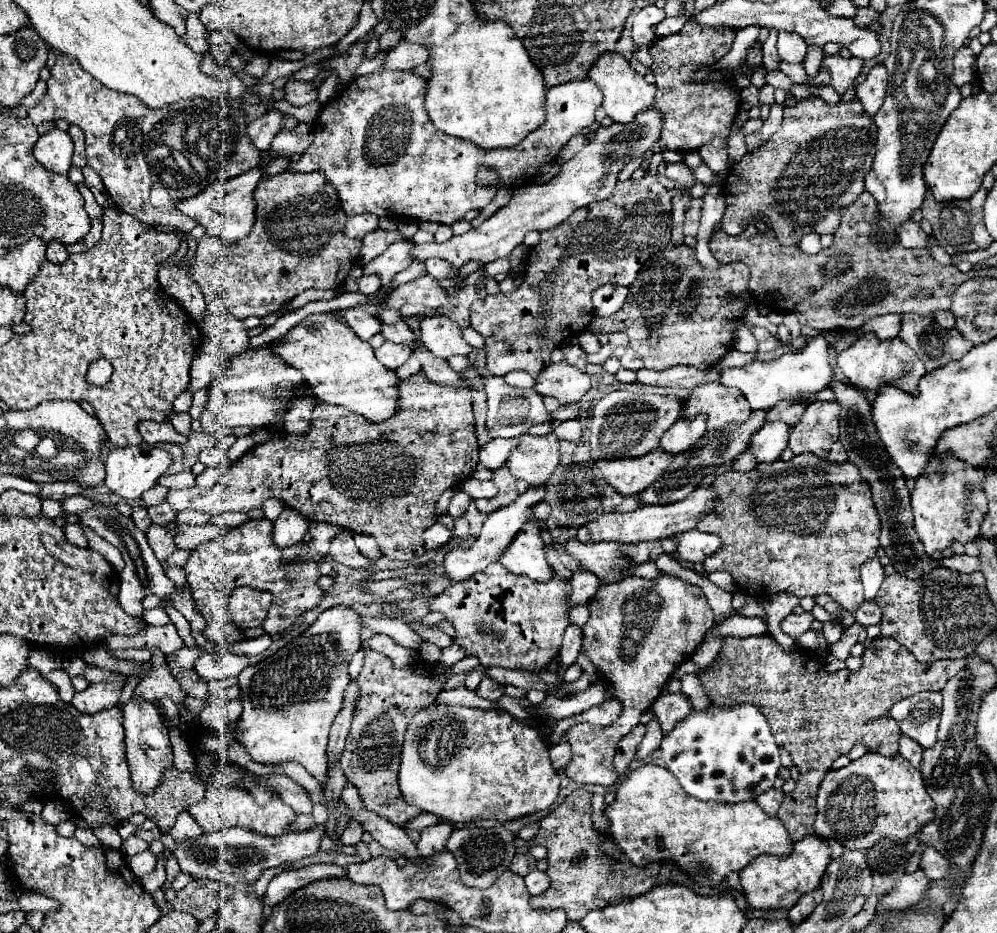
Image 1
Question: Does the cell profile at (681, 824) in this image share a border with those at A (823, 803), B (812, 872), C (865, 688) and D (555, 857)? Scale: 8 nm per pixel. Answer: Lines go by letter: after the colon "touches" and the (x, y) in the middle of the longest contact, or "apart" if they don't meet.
A: apart
B: touches (768, 854)
C: touches (785, 828)
D: touches (626, 854)

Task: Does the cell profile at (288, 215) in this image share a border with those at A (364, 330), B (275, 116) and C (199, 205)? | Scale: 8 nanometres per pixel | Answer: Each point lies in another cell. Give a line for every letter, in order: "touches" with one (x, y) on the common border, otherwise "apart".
A: apart
B: apart
C: touches (253, 223)

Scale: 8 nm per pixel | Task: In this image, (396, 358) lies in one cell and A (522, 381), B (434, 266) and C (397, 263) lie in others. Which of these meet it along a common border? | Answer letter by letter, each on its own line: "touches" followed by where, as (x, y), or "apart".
A: apart
B: apart
C: apart

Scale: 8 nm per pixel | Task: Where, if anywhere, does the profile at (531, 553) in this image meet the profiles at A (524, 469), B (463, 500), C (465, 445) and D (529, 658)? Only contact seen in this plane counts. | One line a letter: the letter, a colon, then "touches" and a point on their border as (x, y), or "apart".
A: apart
B: apart
C: apart
D: touches (524, 574)

